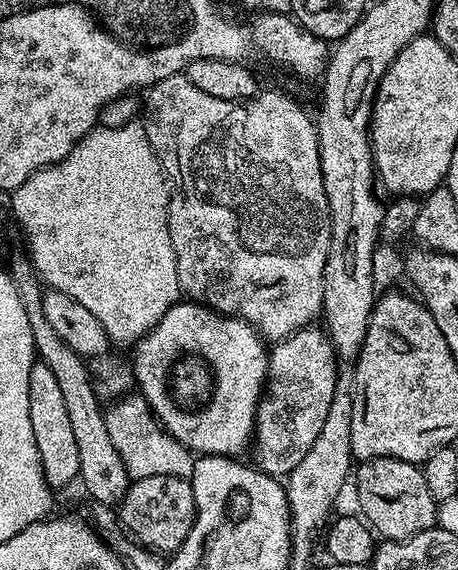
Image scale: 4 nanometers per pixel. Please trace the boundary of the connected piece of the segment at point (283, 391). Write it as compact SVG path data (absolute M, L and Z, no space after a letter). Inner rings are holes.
M310 325L304 327L301 331L296 331L294 335L289 335L286 339L274 342L269 351L269 374L265 377L265 386L261 392L261 400L257 402L257 421L255 424L255 447L257 443L257 452L254 453L252 462L258 471L266 471L267 474L274 477L288 477L291 469L295 469L295 465L299 465L299 461L303 461L303 457L307 457L307 452L311 450L311 444L315 442L315 437L319 437L319 432L323 430L323 421L327 421L327 409L331 409L331 397L335 393L335 385L337 384L337 354L333 351L333 346L329 344L329 336L324 330L318 329L316 326Z

